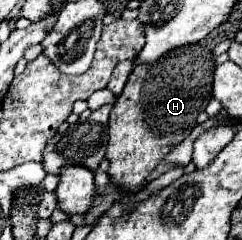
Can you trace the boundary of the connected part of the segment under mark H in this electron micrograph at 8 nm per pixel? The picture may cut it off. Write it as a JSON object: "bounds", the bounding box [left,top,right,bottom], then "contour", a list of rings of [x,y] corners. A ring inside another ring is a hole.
{"bounds":[107,43,215,189],"contour":[[[193,43],[193,45],[185,45],[179,47],[167,55],[163,55],[161,59],[157,59],[157,63],[149,63],[149,65],[135,65],[129,81],[123,89],[123,93],[117,97],[111,117],[109,117],[109,143],[107,143],[107,159],[111,161],[109,165],[109,177],[113,179],[113,183],[117,187],[123,189],[137,189],[141,187],[141,183],[145,183],[147,175],[159,165],[159,161],[175,147],[179,145],[197,125],[197,115],[201,111],[205,111],[213,89],[213,71],[215,71],[215,57],[211,53],[211,49]]]}

